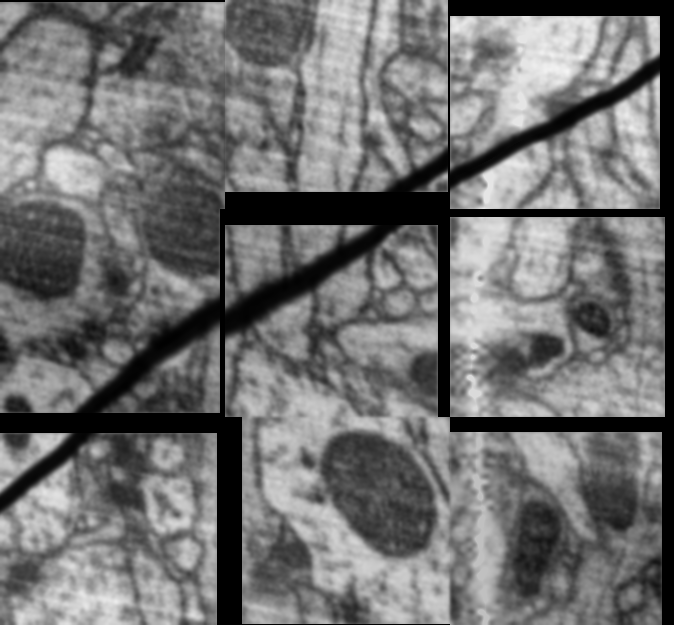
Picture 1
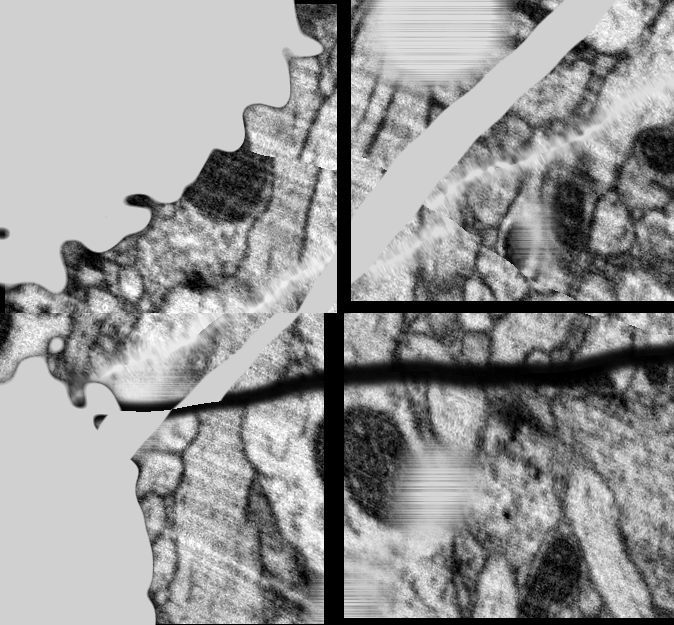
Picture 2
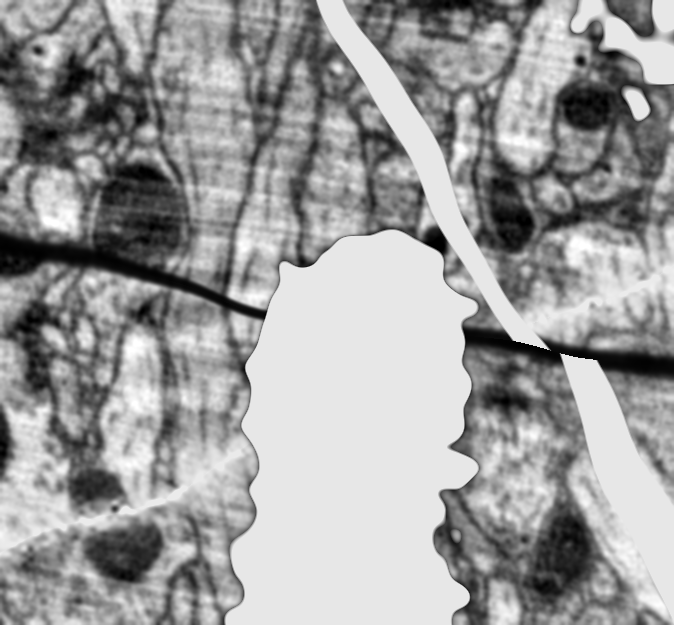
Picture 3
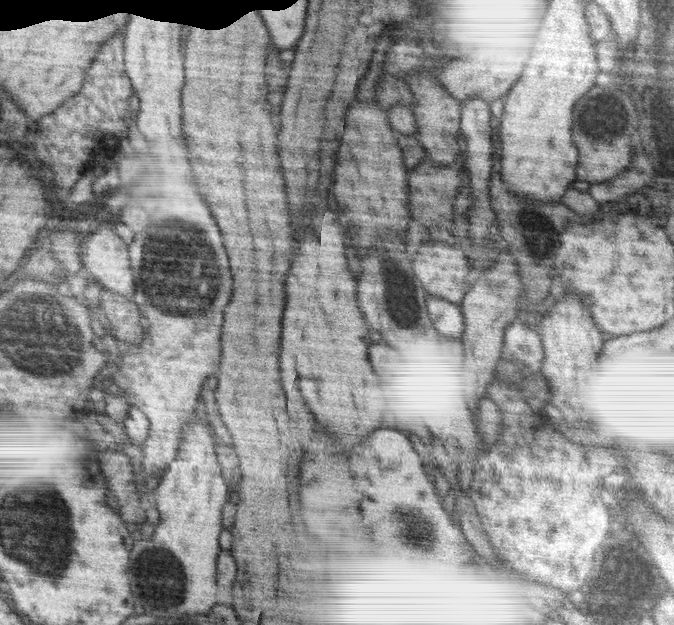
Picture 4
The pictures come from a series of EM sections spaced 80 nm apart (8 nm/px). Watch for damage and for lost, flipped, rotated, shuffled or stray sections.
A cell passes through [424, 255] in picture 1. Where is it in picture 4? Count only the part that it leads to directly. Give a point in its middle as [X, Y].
[442, 268]

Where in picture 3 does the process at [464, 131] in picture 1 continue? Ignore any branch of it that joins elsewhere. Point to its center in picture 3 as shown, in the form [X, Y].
[478, 59]

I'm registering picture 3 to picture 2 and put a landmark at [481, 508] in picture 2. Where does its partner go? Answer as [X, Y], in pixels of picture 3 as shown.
[479, 493]

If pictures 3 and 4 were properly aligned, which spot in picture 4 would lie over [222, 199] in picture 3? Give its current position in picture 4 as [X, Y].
[263, 248]

